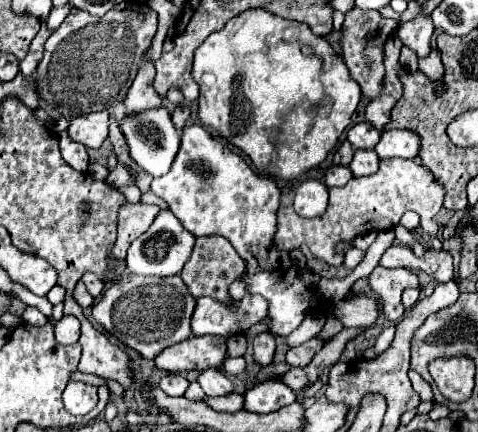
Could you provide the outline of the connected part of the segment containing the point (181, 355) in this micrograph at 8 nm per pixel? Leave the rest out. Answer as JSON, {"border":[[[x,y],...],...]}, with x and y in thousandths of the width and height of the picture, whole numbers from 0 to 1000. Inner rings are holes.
{"border":[[[404,778],[391,792],[374,792],[345,806],[324,843],[333,856],[374,861],[374,856],[429,856],[462,852],[475,819],[475,787],[467,778]]]}

